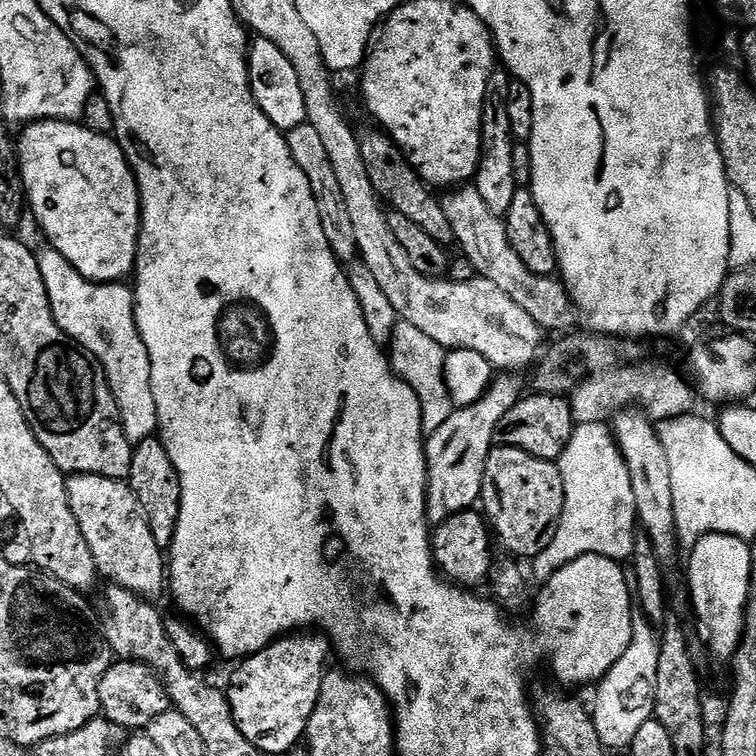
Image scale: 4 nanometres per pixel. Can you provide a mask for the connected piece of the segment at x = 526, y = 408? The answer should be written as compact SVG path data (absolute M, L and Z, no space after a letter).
M528 394L513 404L516 405L498 416L495 443L505 448L517 448L526 454L534 454L534 458L559 461L570 442L572 431L577 426L569 401L563 395Z

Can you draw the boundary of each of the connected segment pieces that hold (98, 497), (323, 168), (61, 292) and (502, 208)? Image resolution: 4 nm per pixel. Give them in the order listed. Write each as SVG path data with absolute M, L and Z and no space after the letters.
M82 474L69 475L68 501L74 518L78 518L78 530L94 554L97 573L108 579L109 585L125 588L145 600L155 601L166 592L166 552L154 542L150 534L150 522L128 483L105 476Z
M305 122L287 133L287 138L294 162L298 162L302 174L310 178L310 190L314 194L314 202L318 202L318 218L322 218L322 230L326 234L326 242L330 242L330 250L334 250L341 262L355 261L358 253L354 242L354 225L350 223L350 213L346 211L334 166L330 166L330 154L326 154L326 146L322 146L322 137L318 135L318 130L314 130L314 126Z
M51 246L45 247L38 256L40 269L42 270L42 282L46 282L46 294L50 298L50 306L58 326L70 338L74 338L83 348L90 348L96 356L96 360L104 367L108 375L108 384L120 384L120 392L144 392L144 370L146 370L146 346L138 334L136 325L136 301L134 296L120 296L119 283L96 284L92 280L82 278L62 254L55 252Z
M493 70L486 86L484 113L482 114L482 130L480 131L480 160L476 164L474 187L486 201L486 206L504 218L510 210L510 202L514 202L514 194L518 187L514 174L514 137L510 130L510 110L508 109L508 86L510 76L507 71Z

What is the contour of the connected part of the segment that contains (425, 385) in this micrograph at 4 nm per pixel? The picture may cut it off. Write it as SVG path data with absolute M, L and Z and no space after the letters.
M397 319L392 337L388 343L389 363L393 372L400 376L411 389L418 395L419 404L422 406L423 428L430 434L438 430L446 422L455 406L445 384L444 357L445 351L434 338L427 337L418 326L410 322Z

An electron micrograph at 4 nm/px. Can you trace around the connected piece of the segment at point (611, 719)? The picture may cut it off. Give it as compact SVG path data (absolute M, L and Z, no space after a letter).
M643 612L632 613L632 633L630 646L626 646L626 654L610 666L610 670L599 681L596 692L596 705L591 705L590 711L598 737L609 750L615 748L631 749L634 734L638 729L655 717L654 689L658 679L658 650L660 649L660 632Z

